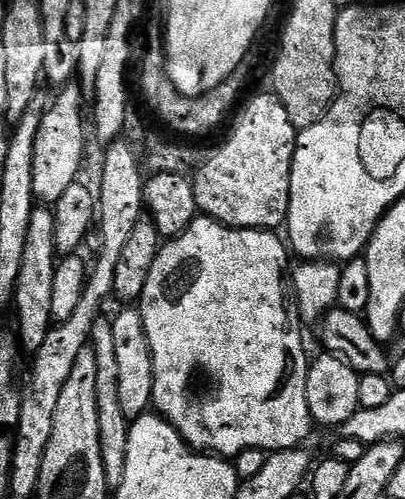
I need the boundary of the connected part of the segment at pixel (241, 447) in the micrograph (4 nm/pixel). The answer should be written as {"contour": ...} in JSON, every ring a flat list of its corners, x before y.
{"contour":[[198,215,178,237,166,240,157,253,155,267,147,275,147,287,139,302,139,312,143,327,147,333,149,354,153,364,152,408,156,416,168,422,194,451,204,451,222,459,232,459,248,449,295,449,306,444,309,432,315,429,313,416,307,407,307,371,309,361,305,357,305,341,301,338,302,322,295,308,295,297,287,284,287,270,290,268,290,250,286,242,277,238,278,234,264,229,232,229,229,225,220,225,207,216]]}

